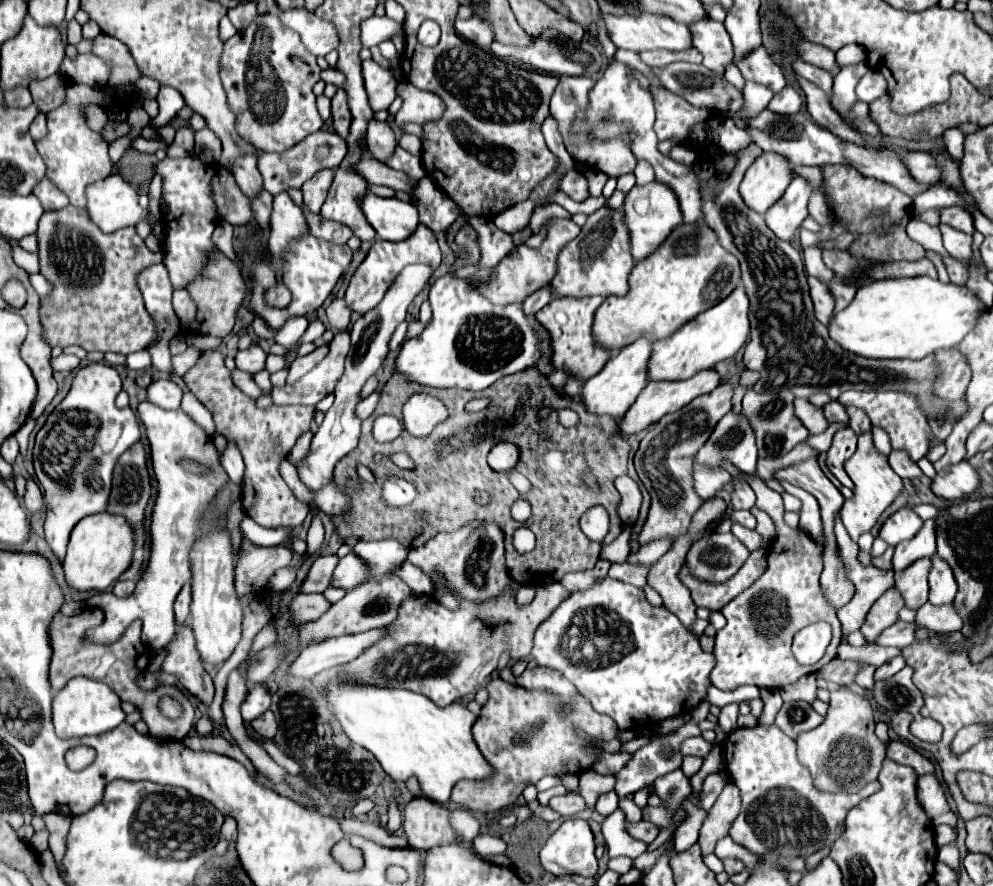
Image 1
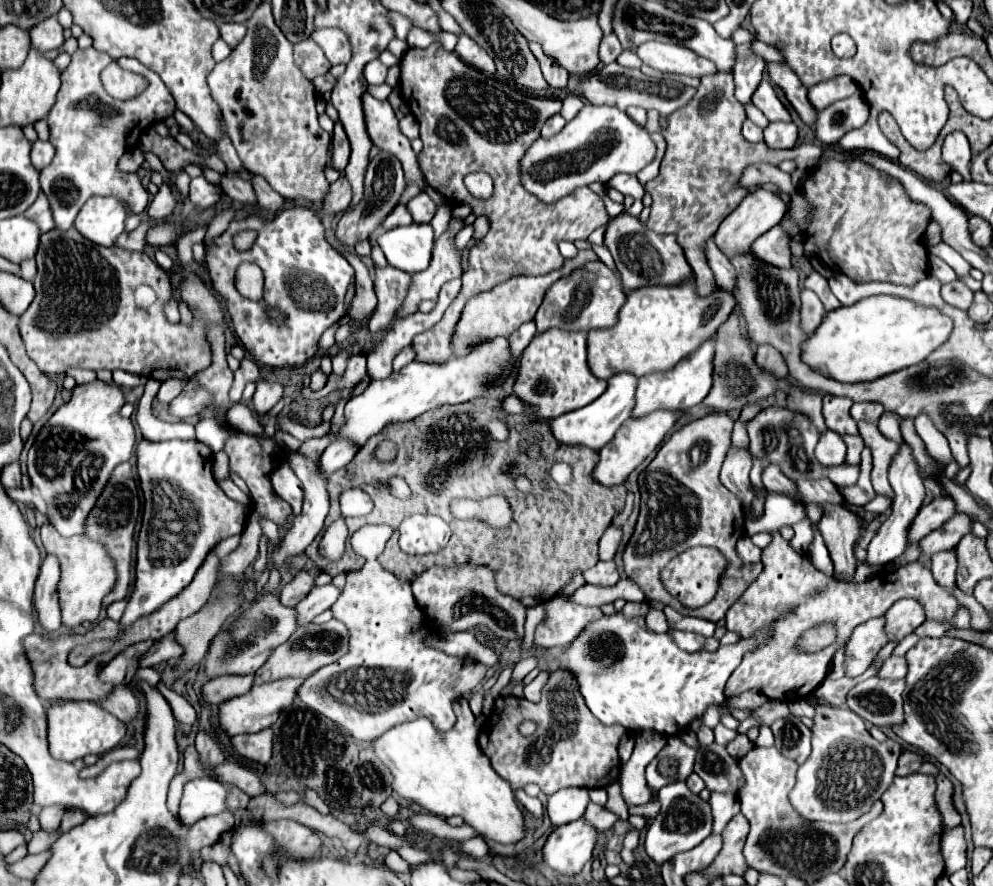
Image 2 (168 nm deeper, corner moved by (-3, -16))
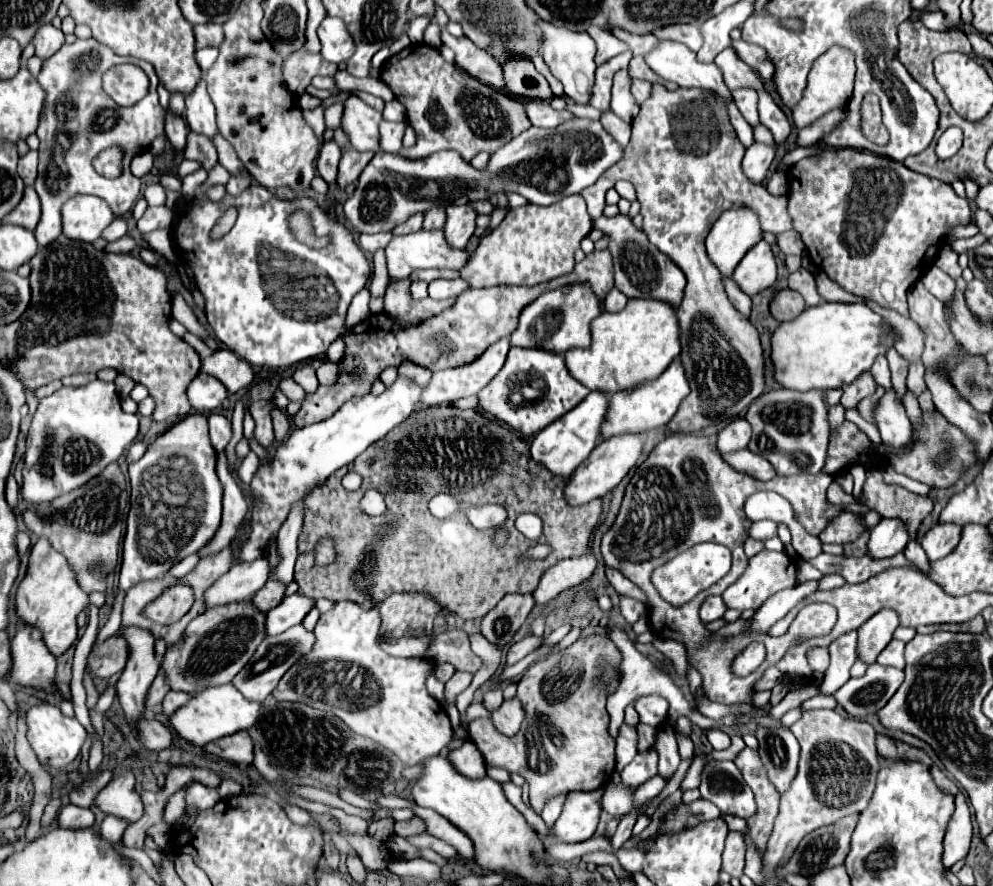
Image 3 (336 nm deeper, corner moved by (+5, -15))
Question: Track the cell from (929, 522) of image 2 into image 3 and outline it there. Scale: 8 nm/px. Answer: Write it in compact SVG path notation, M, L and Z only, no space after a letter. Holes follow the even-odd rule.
M882 519L870 531L868 555L874 559L892 557L900 553L908 541L910 541L910 535L906 531L906 525L900 519Z

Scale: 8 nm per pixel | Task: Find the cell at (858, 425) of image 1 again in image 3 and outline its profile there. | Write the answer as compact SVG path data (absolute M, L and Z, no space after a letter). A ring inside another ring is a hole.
M864 373L864 375L858 377L854 383L850 383L850 385L844 387L844 395L842 395L842 399L840 399L840 405L842 405L844 409L854 409L864 397L874 395L876 387L878 387L878 385L876 385L876 381L872 379L872 375L870 375L870 373Z

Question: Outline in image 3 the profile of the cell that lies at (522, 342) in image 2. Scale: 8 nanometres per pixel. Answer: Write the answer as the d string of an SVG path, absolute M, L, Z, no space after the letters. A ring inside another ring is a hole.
M510 337L500 339L498 343L490 345L478 359L474 359L474 363L468 363L468 365L462 365L462 367L450 367L446 371L436 371L432 375L432 381L428 383L426 393L422 395L422 403L428 405L428 407L432 407L432 405L450 405L450 403L454 403L462 397L476 395L478 391L482 391L482 387L486 387L494 379L494 375L498 375L498 371L506 363L508 349L510 349Z

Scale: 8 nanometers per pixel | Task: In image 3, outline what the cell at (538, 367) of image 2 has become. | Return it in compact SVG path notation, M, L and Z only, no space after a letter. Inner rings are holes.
M510 347L502 371L478 393L478 397L480 409L484 413L490 413L492 417L508 423L524 435L534 435L548 423L568 413L588 393L590 389L570 375L566 361L560 353L550 353L544 349Z

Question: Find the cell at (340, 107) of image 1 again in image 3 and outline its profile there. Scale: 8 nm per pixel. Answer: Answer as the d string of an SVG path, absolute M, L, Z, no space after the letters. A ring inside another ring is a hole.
M334 139L326 141L326 143L322 145L322 149L320 149L316 167L318 167L318 175L320 175L328 185L332 185L332 183L336 181L336 171L338 171L340 155L342 155L342 151L340 151L340 147L338 147L338 143L336 143Z

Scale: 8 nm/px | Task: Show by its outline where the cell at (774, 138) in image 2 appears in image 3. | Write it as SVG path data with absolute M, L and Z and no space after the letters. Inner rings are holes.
M754 143L752 147L746 149L746 155L744 155L744 161L742 161L742 169L746 173L746 177L754 183L762 183L768 175L768 169L772 165L772 159L778 151L778 145L770 145L766 147L766 143Z

